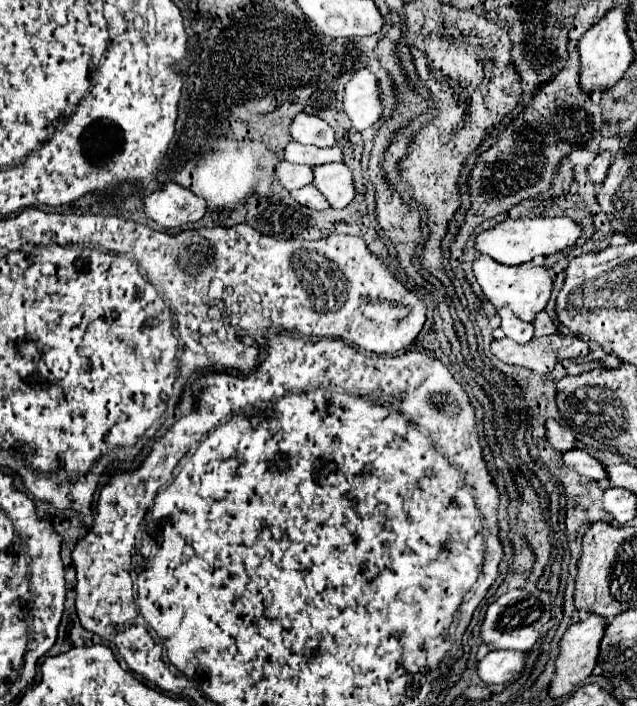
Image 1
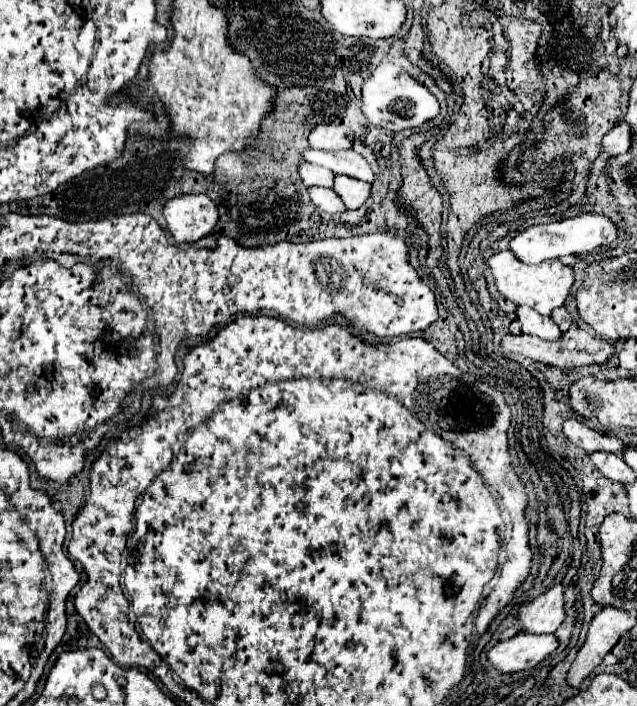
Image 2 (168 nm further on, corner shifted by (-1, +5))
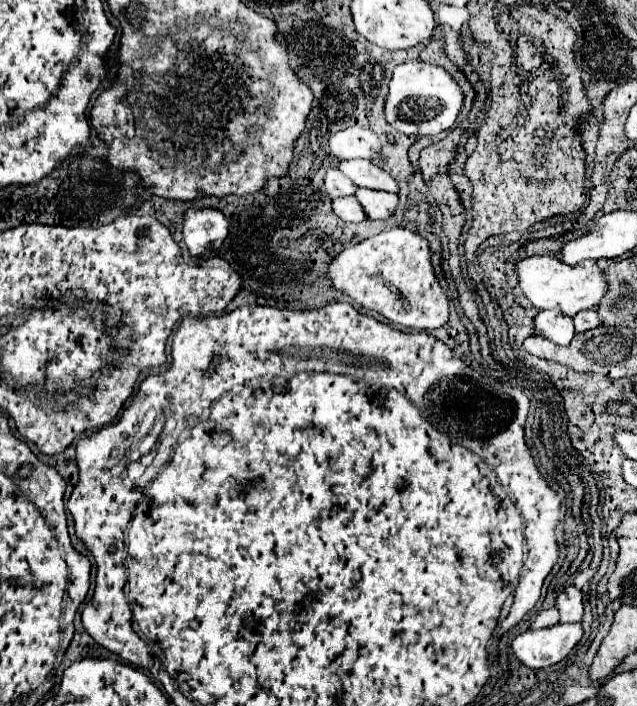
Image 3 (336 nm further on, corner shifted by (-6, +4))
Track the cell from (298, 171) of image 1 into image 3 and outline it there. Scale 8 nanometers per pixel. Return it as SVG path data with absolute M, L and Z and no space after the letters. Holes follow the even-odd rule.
M338 168L328 170L326 178L324 178L326 190L332 198L340 198L340 196L354 196L356 194L356 184L352 184L352 180L348 180L348 176L344 176Z

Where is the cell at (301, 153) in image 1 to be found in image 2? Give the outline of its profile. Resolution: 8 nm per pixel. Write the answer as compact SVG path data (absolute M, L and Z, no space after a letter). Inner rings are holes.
M305 149L303 153L303 161L307 163L315 163L321 167L327 167L333 173L341 173L341 175L351 175L355 179L367 181L371 183L375 179L375 173L371 171L369 163L355 153L353 149L341 149L341 151L319 151L319 149Z

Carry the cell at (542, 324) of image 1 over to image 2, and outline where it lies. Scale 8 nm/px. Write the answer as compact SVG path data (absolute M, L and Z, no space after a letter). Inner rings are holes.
M565 307L555 309L555 311L551 313L551 319L555 319L555 323L559 325L559 329L561 329L561 331L567 331L567 329L571 327L571 323L573 323L573 319L571 319L571 315L567 313L567 309L565 309Z

